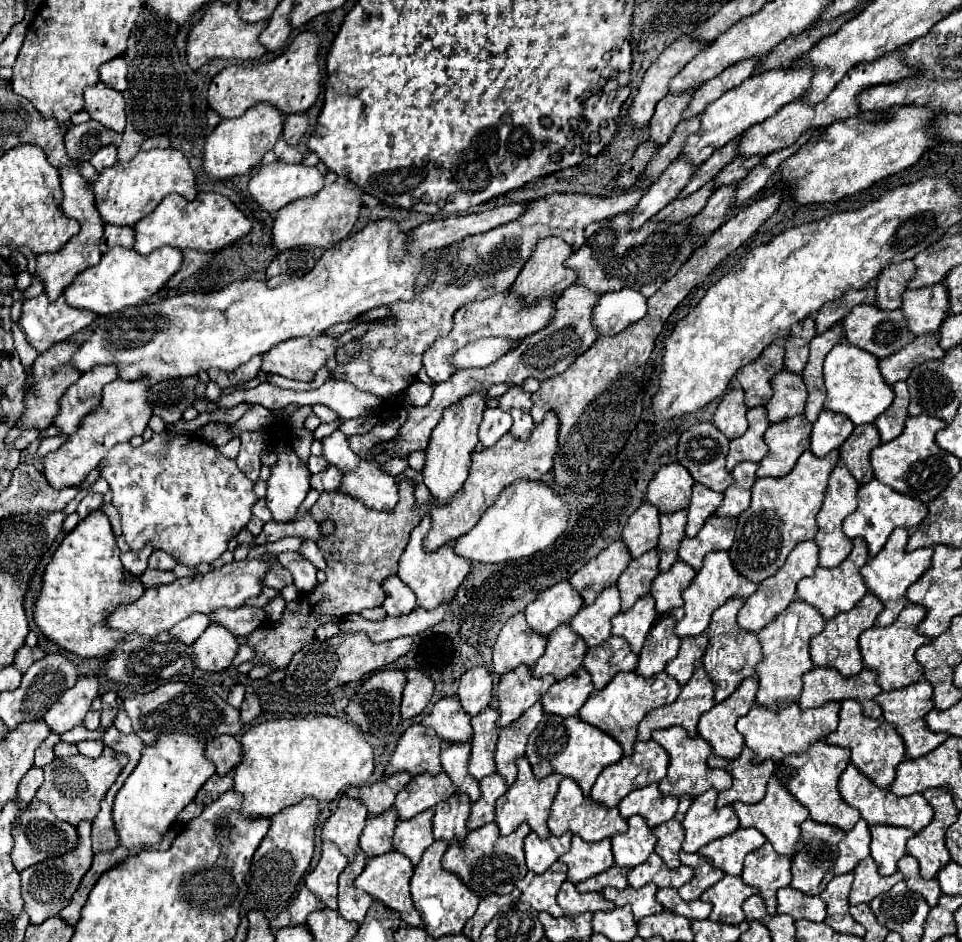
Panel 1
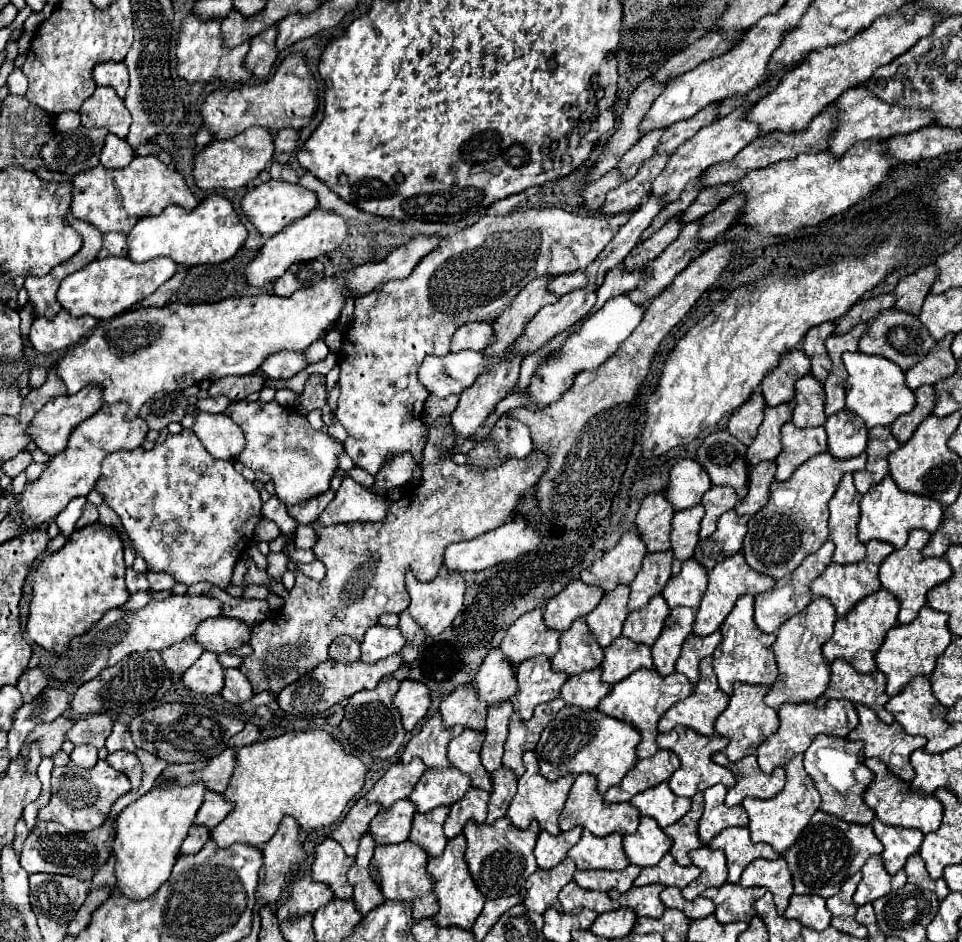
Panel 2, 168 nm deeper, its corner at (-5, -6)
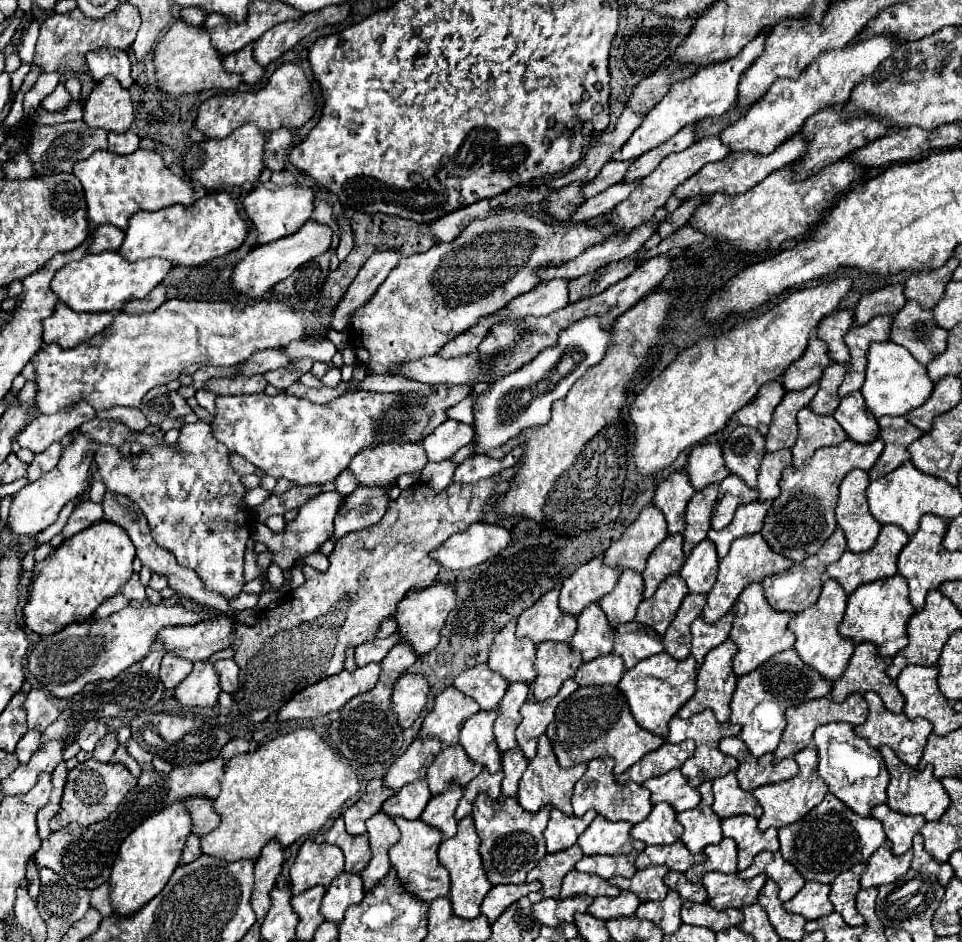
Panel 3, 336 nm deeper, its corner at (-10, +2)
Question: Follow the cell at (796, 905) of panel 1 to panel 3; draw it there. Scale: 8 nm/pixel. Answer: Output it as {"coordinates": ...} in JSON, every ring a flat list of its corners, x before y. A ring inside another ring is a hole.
{"coordinates":[[806,882,804,888,788,902,784,902,784,908,792,914,800,914,806,920,816,920,820,916,826,916,834,910,830,898,830,886,820,882]]}

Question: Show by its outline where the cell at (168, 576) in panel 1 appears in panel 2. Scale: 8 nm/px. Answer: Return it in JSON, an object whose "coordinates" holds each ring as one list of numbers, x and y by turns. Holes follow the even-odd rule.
{"coordinates":[[139,590,137,594,133,594,125,604,123,604,123,608,125,610,139,610,139,608,143,608,147,602,151,600,151,590]]}

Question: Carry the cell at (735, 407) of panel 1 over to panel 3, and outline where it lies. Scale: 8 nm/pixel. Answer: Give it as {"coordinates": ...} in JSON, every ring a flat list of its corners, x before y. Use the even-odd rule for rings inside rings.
{"coordinates":[[772,380,760,388,760,394,746,406,742,406,736,416,740,424,756,428,760,434,768,434,768,426,772,422,772,414,776,406,782,402,786,390,780,380]]}

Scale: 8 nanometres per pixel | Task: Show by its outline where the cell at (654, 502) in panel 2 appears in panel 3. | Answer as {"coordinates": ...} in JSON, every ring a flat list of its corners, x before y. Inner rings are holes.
{"coordinates":[[684,470,670,474,670,478,658,486,652,502,654,502,654,506,658,506,664,512,670,534,684,532,684,528,686,528,684,512,686,512,686,504,692,496,694,496,694,488]]}

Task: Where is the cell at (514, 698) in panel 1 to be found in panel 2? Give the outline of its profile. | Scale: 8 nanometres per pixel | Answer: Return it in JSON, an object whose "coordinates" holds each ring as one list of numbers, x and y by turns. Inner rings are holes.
{"coordinates":[[529,658,517,666,517,700,521,720,529,720,535,706,559,696,559,688,569,678,563,672,549,670,549,658]]}

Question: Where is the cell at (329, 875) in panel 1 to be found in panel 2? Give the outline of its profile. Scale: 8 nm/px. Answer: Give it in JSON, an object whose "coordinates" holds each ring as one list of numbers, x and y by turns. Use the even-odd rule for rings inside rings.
{"coordinates":[[327,838,315,848,315,860,311,866,311,876,315,882,323,882,331,888,335,898,349,900,351,884,347,882,347,870,353,866,353,858,343,852,339,842]]}

